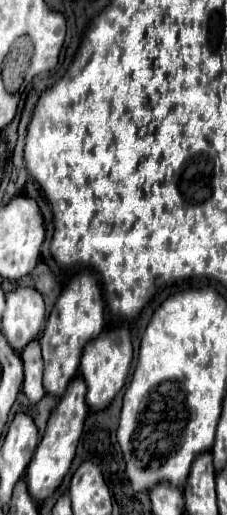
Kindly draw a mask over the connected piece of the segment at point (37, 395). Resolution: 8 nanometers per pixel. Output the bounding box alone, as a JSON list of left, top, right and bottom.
[20,338,46,404]

